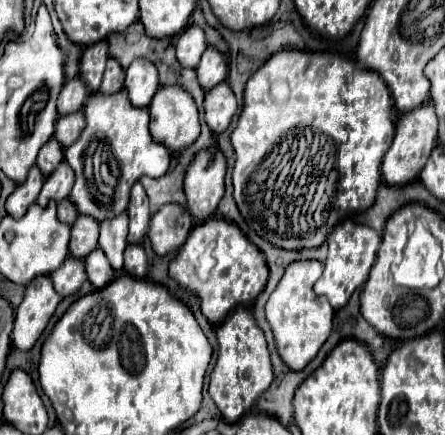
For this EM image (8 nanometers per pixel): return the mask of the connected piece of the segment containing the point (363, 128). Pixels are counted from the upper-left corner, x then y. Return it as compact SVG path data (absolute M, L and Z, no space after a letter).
M282 49L274 53L274 57L268 57L266 63L250 77L244 93L244 109L240 113L238 127L232 133L232 145L236 151L236 167L234 167L234 201L238 203L238 209L246 223L262 235L266 241L270 241L276 247L282 249L302 249L302 247L318 247L326 241L328 233L338 225L348 213L352 211L364 211L374 203L376 189L380 187L382 175L380 165L386 149L390 147L390 141L394 139L394 123L392 123L392 101L390 91L386 89L386 83L378 73L372 69L362 69L356 61L348 59L338 53L328 51L300 51L300 49Z

